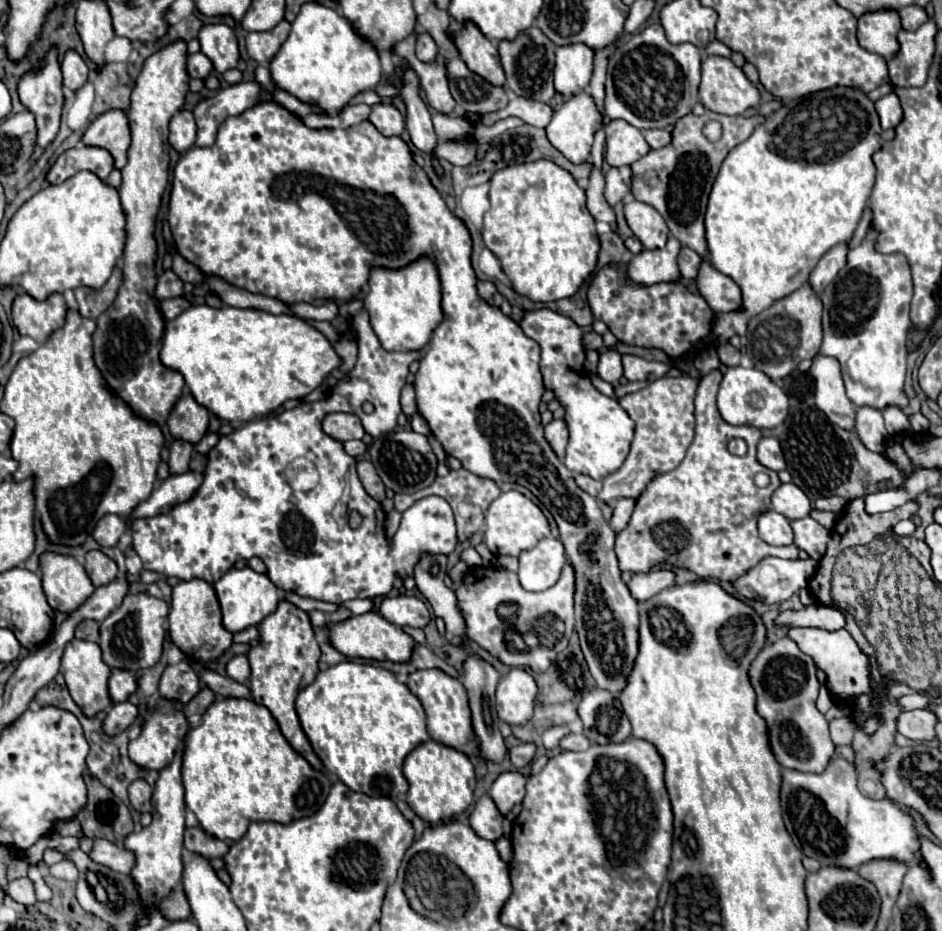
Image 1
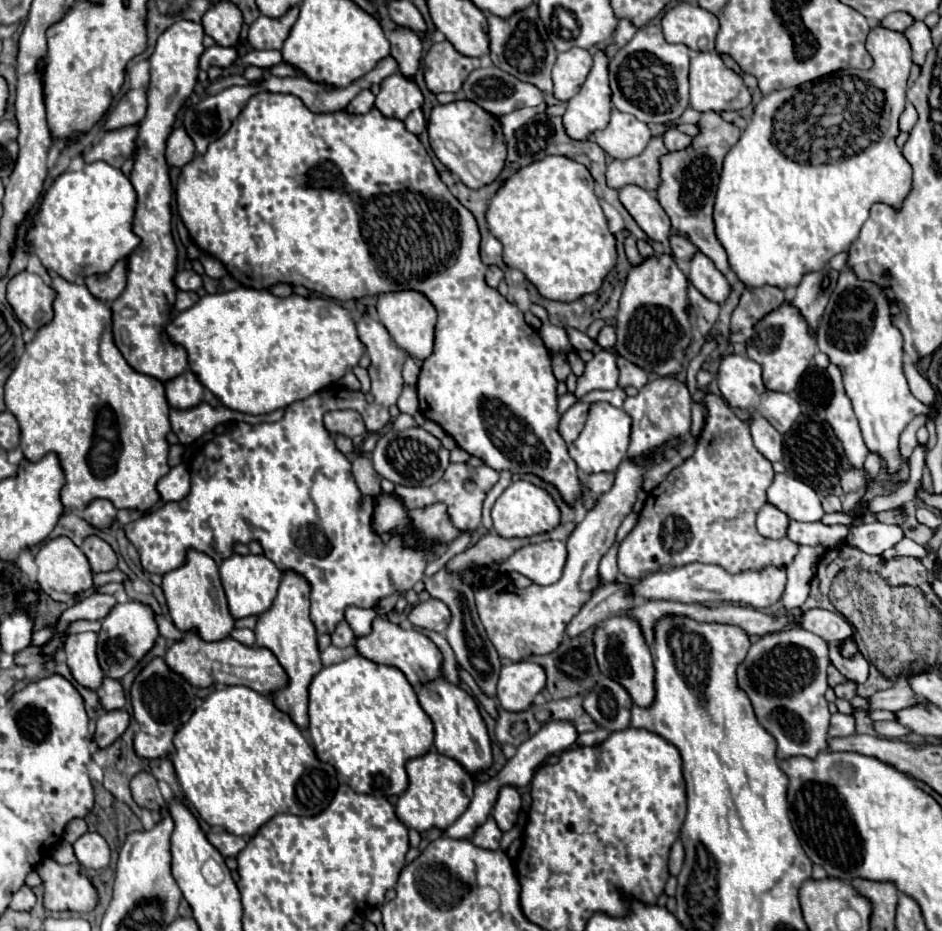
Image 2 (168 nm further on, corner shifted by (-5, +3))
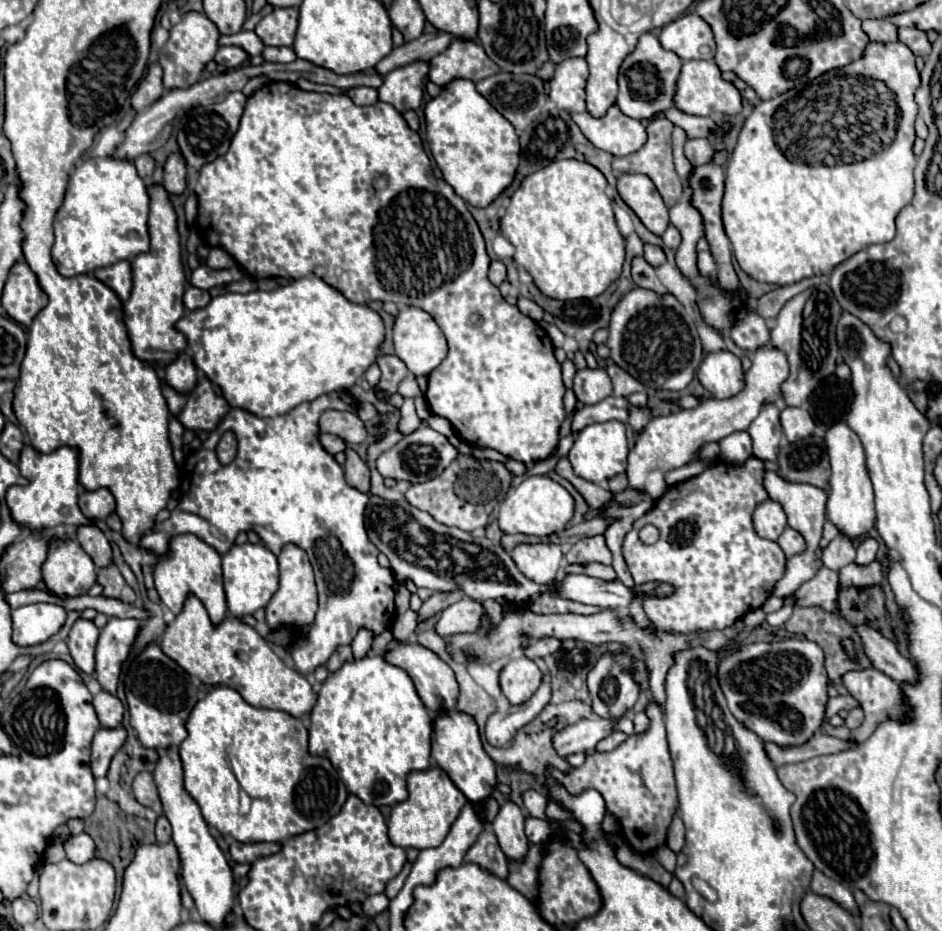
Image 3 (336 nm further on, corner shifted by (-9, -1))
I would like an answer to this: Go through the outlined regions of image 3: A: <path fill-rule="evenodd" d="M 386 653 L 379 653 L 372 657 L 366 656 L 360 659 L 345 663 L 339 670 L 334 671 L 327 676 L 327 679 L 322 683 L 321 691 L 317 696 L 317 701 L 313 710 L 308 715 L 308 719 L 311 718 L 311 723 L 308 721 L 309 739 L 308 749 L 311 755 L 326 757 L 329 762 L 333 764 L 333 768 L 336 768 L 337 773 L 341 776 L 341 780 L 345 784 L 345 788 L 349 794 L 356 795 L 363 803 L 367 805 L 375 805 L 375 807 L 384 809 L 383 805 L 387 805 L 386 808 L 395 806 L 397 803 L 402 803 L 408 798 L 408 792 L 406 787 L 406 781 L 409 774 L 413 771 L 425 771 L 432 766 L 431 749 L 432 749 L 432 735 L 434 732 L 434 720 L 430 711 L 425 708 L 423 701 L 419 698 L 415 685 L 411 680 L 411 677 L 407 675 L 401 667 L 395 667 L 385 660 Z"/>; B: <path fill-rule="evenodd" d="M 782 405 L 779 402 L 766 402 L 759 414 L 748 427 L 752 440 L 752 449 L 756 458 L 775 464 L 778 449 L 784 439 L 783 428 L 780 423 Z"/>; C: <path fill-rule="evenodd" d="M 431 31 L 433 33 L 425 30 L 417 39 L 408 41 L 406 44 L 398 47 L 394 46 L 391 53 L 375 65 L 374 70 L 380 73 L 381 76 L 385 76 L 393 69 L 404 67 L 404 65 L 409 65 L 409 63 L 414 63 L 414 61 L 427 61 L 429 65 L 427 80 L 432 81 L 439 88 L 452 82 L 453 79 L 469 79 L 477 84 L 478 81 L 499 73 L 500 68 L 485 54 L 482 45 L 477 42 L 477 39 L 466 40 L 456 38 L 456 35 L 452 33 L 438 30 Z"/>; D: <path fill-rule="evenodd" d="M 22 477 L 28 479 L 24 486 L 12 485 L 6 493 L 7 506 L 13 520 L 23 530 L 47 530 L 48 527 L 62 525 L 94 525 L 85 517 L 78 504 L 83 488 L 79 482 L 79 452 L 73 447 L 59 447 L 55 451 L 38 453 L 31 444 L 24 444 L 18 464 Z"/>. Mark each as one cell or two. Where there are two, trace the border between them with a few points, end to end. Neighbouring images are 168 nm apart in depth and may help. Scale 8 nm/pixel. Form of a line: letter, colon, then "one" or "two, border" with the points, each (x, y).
A: one
B: one
C: two, border (456, 38), (441, 51), (427, 61)
D: one

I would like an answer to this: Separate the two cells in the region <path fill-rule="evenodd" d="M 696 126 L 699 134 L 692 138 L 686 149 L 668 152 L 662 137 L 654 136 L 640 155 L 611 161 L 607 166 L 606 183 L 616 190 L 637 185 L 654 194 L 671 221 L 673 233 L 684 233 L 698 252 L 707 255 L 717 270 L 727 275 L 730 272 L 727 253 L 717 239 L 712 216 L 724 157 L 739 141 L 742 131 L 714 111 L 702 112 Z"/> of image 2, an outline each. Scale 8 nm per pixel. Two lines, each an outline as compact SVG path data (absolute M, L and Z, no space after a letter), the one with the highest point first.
M714 111L702 112L696 126L699 134L686 149L665 153L658 159L659 185L655 196L671 221L673 233L684 233L698 252L707 255L717 270L727 275L730 272L727 253L717 239L712 216L724 157L739 141L742 131Z
M654 136L640 155L623 161L611 161L607 166L606 183L616 190L621 190L627 185L637 185L655 195L659 185L658 159L665 153L668 153L668 150L662 137Z

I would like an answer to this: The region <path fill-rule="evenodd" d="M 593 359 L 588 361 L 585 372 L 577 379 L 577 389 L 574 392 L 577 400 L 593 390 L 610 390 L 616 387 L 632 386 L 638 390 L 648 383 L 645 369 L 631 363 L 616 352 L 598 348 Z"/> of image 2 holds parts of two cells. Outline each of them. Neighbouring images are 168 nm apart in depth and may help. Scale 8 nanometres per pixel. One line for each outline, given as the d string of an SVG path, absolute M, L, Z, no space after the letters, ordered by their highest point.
M598 348L594 351L594 355L593 359L586 363L585 372L577 379L577 389L574 392L577 400L593 390L613 390L618 387L618 354Z
M618 356L617 366L619 370L618 387L632 386L640 390L648 383L647 371L631 363L625 357Z

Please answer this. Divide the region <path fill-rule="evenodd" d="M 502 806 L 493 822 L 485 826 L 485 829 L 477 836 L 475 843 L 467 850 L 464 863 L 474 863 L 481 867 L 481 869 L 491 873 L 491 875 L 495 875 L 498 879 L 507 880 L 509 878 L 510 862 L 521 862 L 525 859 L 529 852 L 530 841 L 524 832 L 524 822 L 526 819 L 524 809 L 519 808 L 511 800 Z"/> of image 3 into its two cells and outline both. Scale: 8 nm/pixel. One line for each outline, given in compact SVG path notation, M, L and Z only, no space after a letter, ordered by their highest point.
M511 800L502 806L489 825L497 837L501 851L507 857L507 862L521 862L530 847L530 841L524 832L526 813Z
M490 825L485 826L485 829L477 836L475 843L467 850L464 863L474 863L498 879L509 878L510 862L507 862L507 857L501 851Z

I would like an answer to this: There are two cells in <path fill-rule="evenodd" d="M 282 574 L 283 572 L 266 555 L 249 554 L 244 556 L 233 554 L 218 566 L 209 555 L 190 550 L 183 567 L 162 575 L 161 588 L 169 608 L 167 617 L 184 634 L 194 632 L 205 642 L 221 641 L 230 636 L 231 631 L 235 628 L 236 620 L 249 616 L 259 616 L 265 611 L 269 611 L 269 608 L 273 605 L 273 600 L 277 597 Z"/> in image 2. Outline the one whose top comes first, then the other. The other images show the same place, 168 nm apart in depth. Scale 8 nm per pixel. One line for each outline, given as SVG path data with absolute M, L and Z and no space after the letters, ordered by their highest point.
M188 551L183 567L162 575L161 588L167 599L167 617L182 633L194 632L202 641L221 641L230 636L236 620L229 612L226 593L222 587L219 566L209 555Z
M233 554L219 566L222 587L226 593L229 612L235 620L259 616L269 611L277 597L283 572L266 555Z

